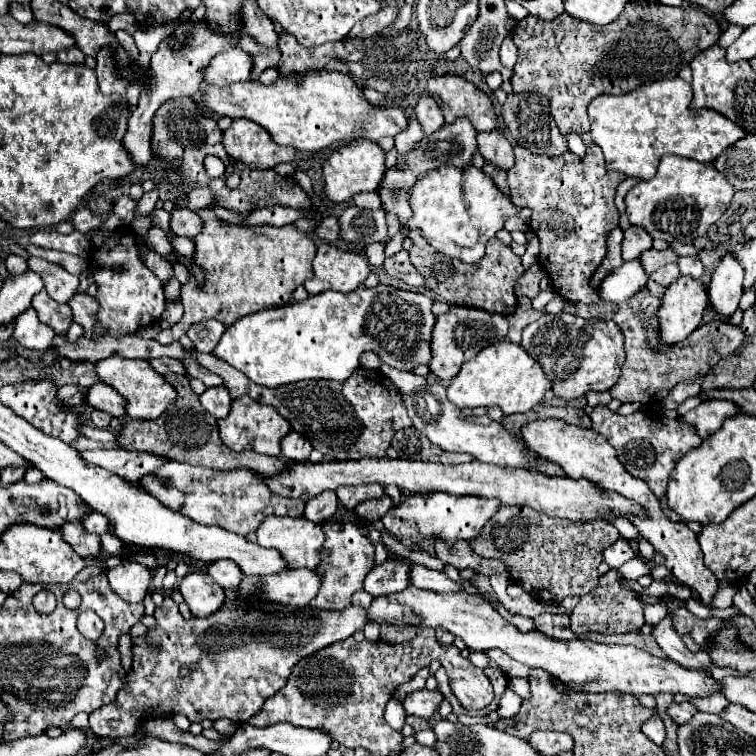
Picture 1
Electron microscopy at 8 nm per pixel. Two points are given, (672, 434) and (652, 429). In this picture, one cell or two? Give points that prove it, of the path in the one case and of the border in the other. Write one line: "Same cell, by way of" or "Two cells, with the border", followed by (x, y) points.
Same cell, by way of (672, 437)

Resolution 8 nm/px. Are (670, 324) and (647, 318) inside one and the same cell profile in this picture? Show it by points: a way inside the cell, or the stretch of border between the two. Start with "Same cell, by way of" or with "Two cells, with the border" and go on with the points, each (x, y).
Two cells, with the border (660, 298), (661, 306), (658, 310), (658, 318), (660, 323), (659, 341), (661, 343), (666, 345), (680, 343), (697, 327), (702, 325)

